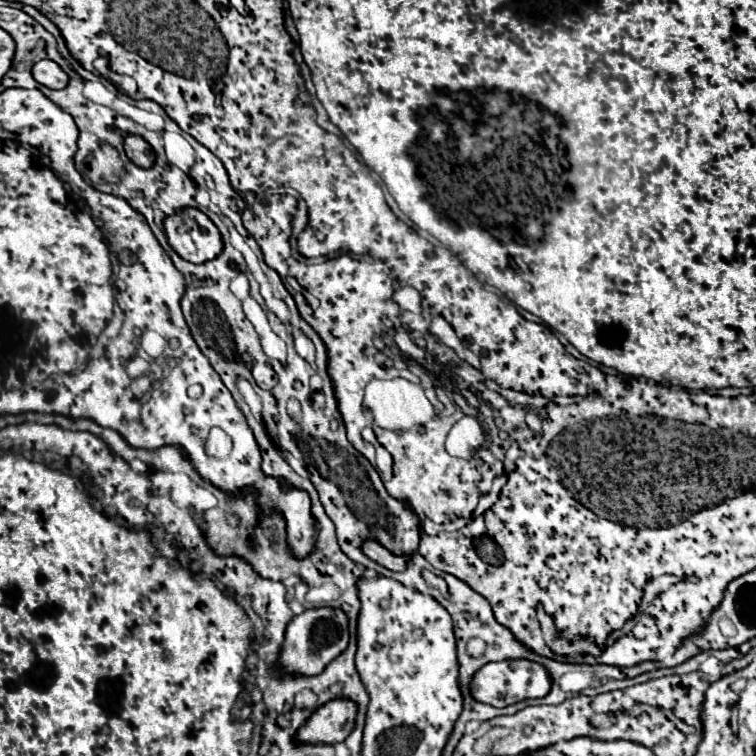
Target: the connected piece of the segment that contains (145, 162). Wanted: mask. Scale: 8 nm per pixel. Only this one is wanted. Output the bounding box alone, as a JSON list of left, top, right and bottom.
[125,133,155,167]

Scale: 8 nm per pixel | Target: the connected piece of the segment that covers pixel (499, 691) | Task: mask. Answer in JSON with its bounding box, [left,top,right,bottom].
[471,659,551,707]

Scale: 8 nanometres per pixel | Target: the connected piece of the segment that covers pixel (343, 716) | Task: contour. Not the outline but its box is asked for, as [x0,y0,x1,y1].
[297,699,357,743]

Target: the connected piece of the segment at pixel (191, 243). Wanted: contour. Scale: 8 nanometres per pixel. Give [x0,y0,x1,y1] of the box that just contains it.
[163,207,223,263]

